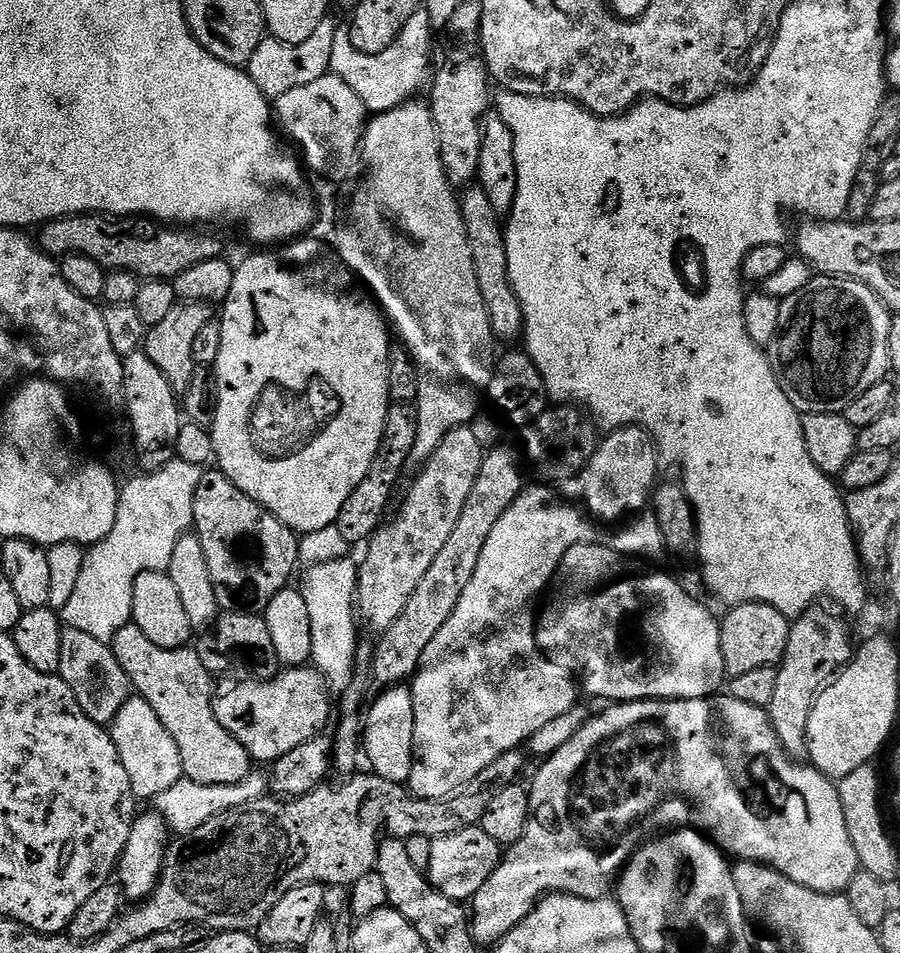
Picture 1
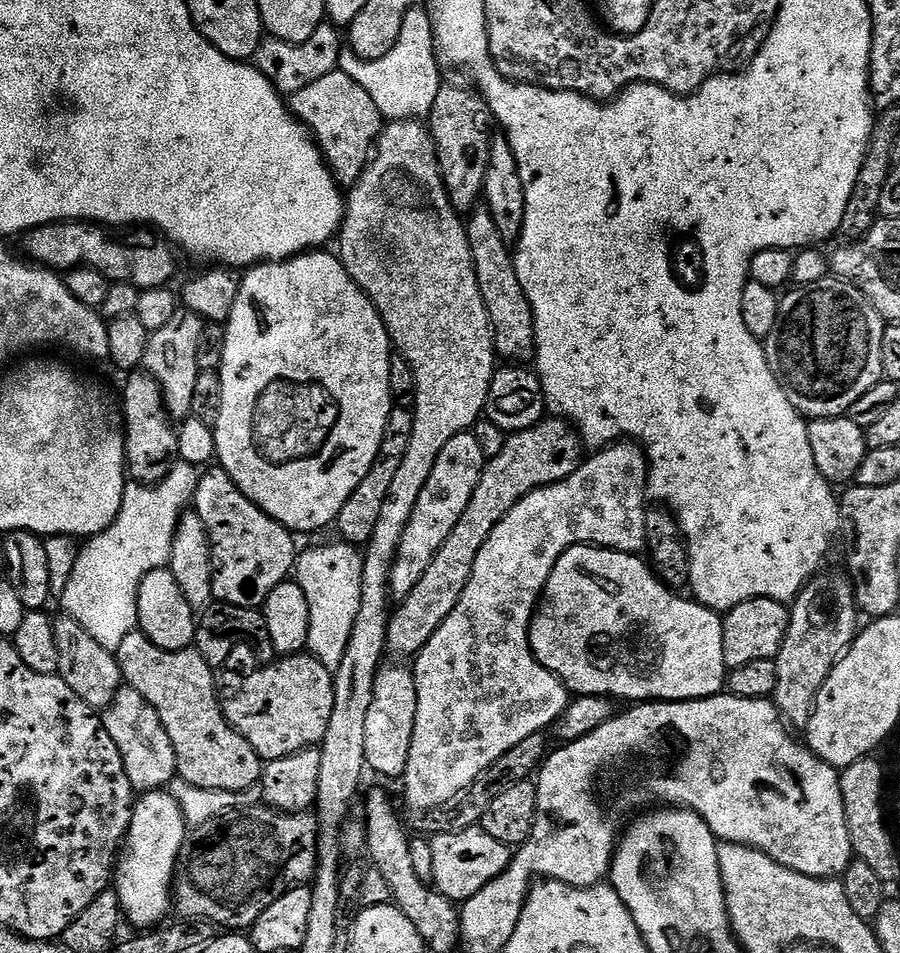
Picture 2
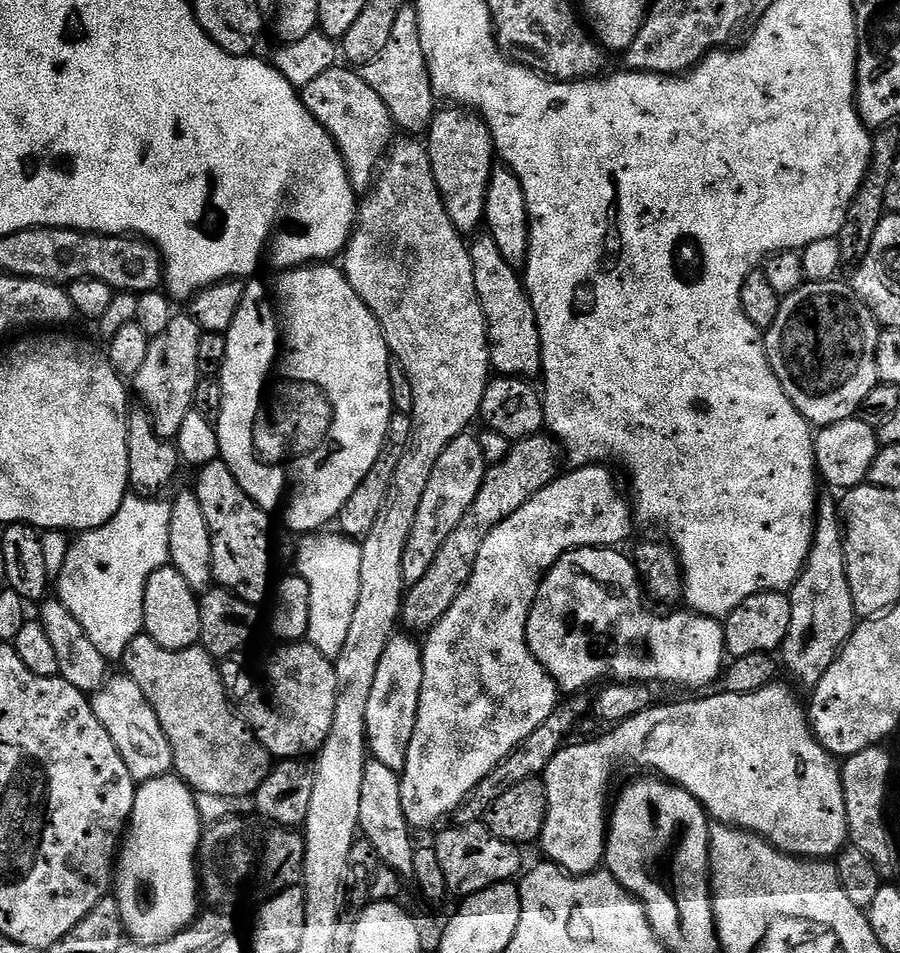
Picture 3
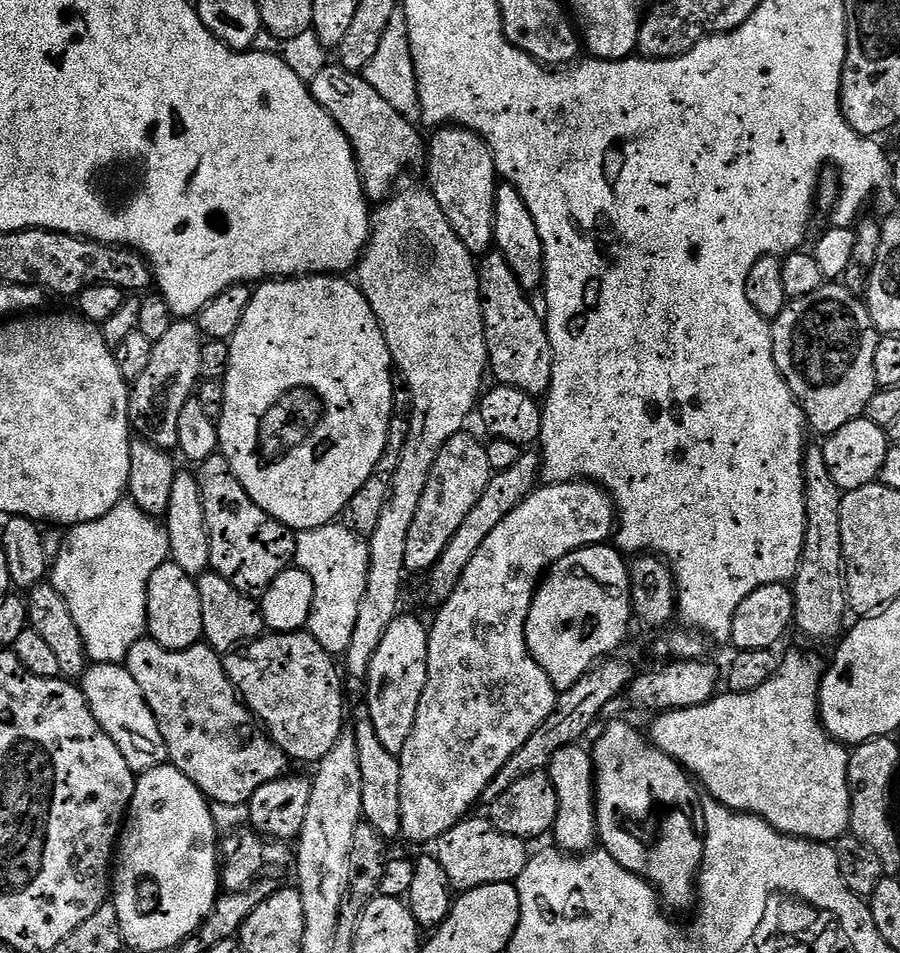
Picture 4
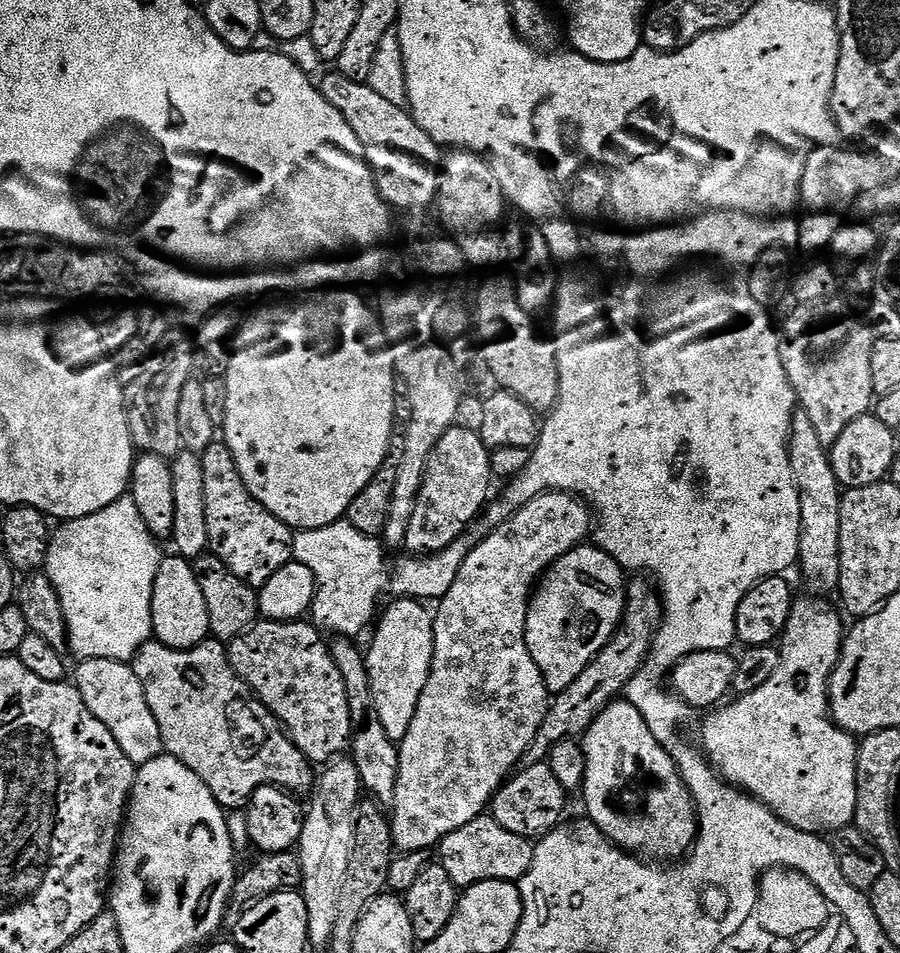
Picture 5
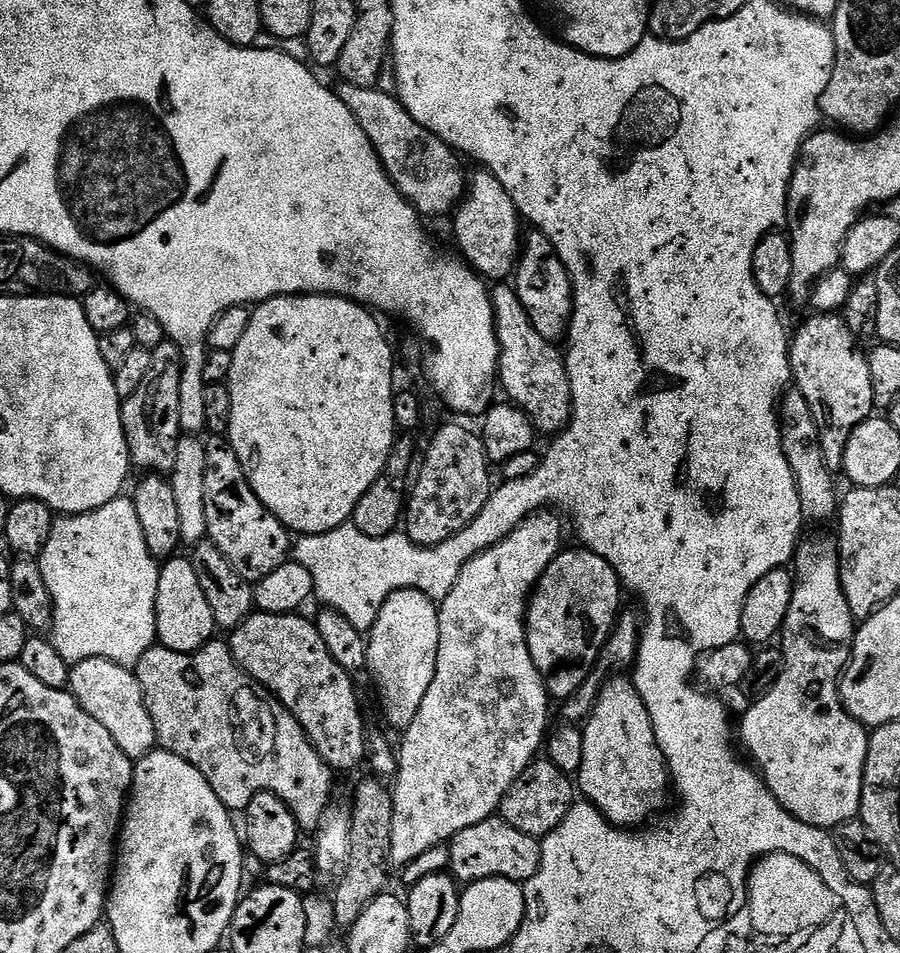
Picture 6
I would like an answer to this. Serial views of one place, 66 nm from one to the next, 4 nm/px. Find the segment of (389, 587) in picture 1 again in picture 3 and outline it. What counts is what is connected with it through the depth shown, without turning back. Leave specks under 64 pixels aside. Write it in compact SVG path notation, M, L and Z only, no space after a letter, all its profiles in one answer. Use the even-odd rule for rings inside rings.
M465 434L454 438L454 442L442 450L442 458L438 458L434 474L430 474L426 494L418 505L418 518L414 518L414 530L410 530L406 554L402 558L405 585L422 582L438 550L442 550L446 538L450 538L450 533L458 526L458 522L462 522L466 510L470 510L474 498L478 498L478 490L482 490L482 478L489 467L482 458L482 446L475 435Z

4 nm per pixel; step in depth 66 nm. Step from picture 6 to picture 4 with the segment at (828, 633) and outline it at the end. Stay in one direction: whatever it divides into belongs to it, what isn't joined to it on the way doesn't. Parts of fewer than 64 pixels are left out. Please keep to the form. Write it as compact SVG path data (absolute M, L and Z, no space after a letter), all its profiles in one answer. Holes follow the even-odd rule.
M788 652L783 653L778 670L770 682L762 682L762 686L753 692L741 692L739 694L717 694L710 702L702 706L693 708L683 708L673 712L662 712L655 717L650 731L650 739L657 748L660 748L672 760L684 767L684 771L689 776L698 781L699 787L707 795L718 801L720 804L733 808L736 812L749 812L751 816L761 816L767 824L777 828L779 832L784 832L788 836L798 836L802 840L819 840L821 842L835 842L849 831L850 810L852 809L852 799L848 789L848 758L849 749L840 741L834 739L824 728L820 720L820 681L826 671L825 665L820 665L820 660L816 656L811 656L808 652Z

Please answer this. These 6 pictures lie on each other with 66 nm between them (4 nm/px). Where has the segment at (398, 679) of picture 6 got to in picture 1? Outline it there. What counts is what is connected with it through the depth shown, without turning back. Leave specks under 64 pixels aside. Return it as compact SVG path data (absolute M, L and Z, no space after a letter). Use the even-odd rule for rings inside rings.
M393 686L383 689L381 696L367 709L362 720L362 752L368 756L368 764L375 775L386 778L386 782L407 785L412 769L412 755L414 754L414 702L412 689L408 686Z

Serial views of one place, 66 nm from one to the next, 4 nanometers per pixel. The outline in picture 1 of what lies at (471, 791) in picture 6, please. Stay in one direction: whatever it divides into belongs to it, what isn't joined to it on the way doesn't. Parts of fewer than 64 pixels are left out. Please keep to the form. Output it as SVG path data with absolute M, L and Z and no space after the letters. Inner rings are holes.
M635 426L618 428L614 432L607 433L597 443L596 452L590 458L590 462L573 480L563 481L558 490L552 486L529 488L512 503L510 510L506 510L506 514L502 514L502 518L498 518L498 526L494 526L494 530L490 530L490 538L486 538L486 546L482 546L482 554L478 558L478 567L474 569L474 578L470 578L466 590L462 590L462 598L458 598L458 606L454 606L454 614L450 614L450 618L446 618L442 630L438 630L438 634L434 634L434 639L430 641L430 646L426 646L426 650L422 654L422 662L418 666L416 675L410 681L412 701L414 702L414 754L412 755L410 778L406 787L412 795L427 800L444 800L447 796L456 795L460 789L466 786L466 782L470 782L470 778L482 774L482 770L486 770L486 766L490 766L490 762L494 762L494 758L502 758L502 754L527 745L528 739L534 734L538 734L538 730L542 730L542 726L546 726L553 718L566 714L566 710L570 710L577 704L577 681L569 672L547 660L536 644L536 625L538 623L536 596L542 595L544 587L547 584L549 587L553 583L562 558L576 544L589 546L601 544L604 550L619 552L621 556L629 558L656 556L659 552L665 551L662 530L658 530L658 522L652 513L652 490L658 483L656 464L658 465L656 443L652 441L652 435L649 432Z

